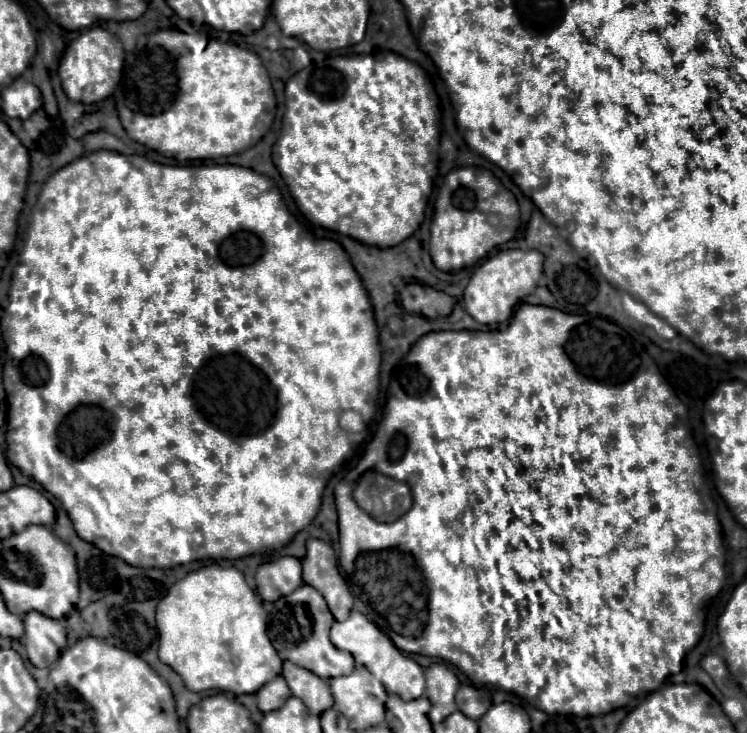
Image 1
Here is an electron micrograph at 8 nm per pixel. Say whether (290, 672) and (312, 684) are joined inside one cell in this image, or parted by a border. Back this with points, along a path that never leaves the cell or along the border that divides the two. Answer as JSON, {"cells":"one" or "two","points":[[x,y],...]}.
{"cells":"one","points":[[313,681]]}

